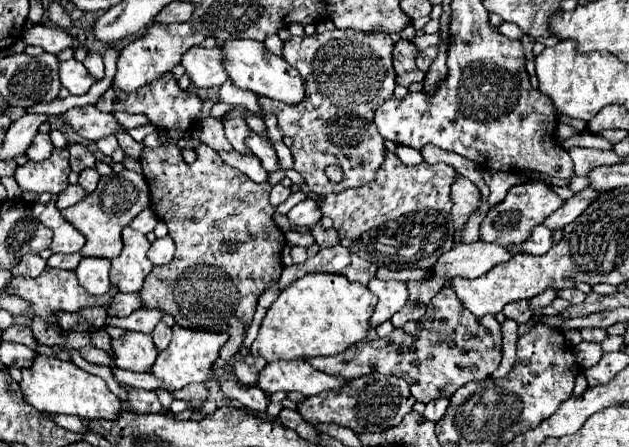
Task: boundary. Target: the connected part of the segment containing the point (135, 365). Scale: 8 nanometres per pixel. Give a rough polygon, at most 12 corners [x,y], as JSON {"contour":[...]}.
{"contour":[[149,334],[111,342],[115,366],[149,372],[159,350]]}

